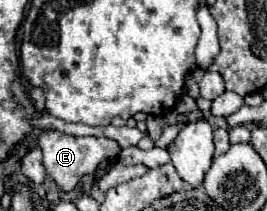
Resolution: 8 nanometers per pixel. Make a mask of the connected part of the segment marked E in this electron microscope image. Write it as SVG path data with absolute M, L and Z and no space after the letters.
M59 131L43 133L39 137L39 145L43 149L43 165L49 173L49 177L55 179L55 183L59 185L61 191L73 191L85 175L95 173L101 159L117 161L119 151L121 151L117 141L113 141L113 139L105 139L105 137L71 137L71 135L63 135Z

